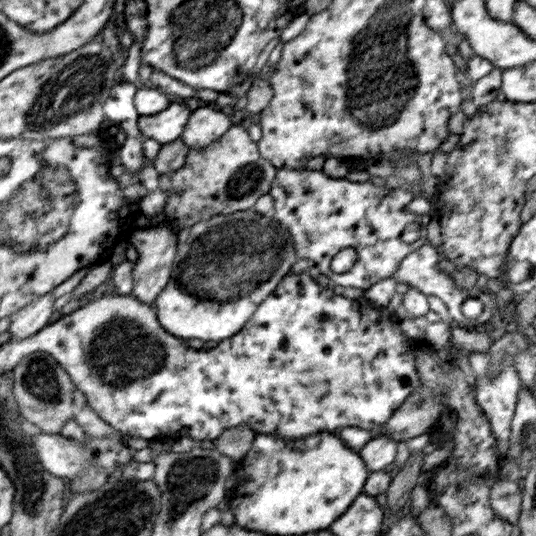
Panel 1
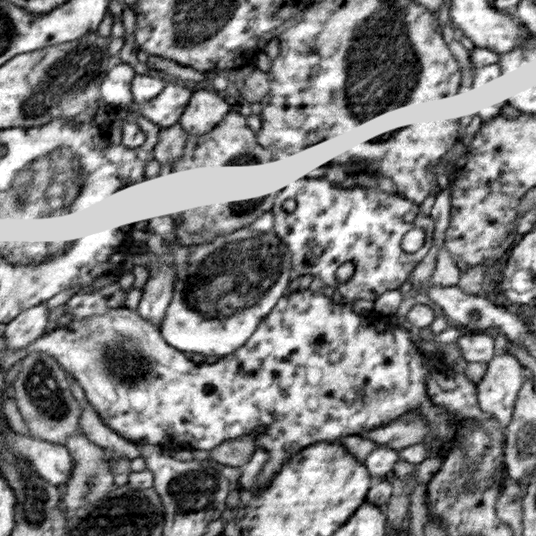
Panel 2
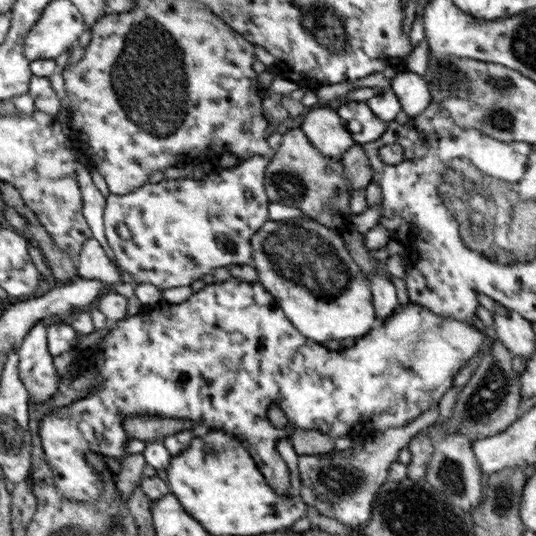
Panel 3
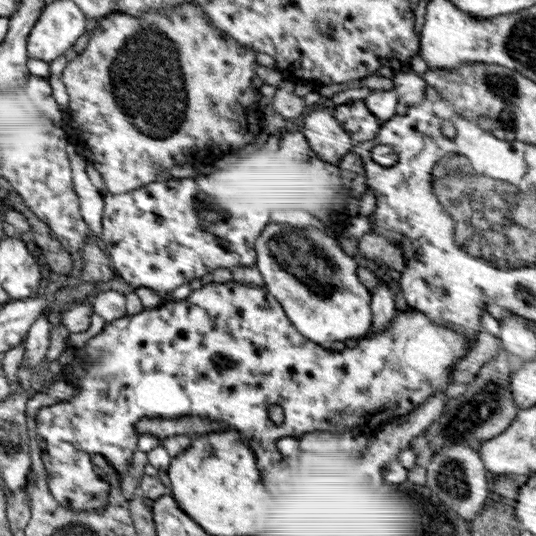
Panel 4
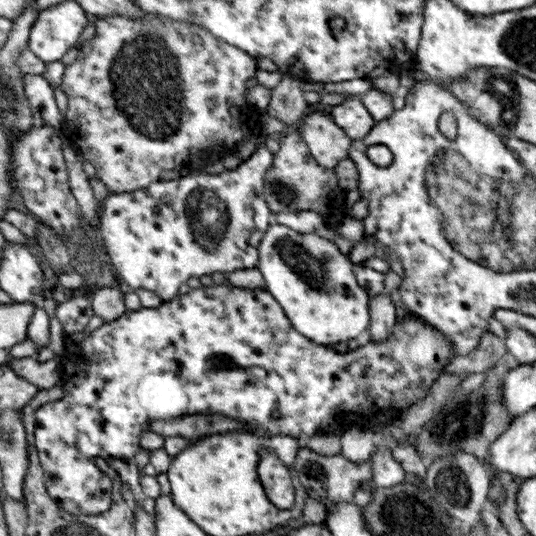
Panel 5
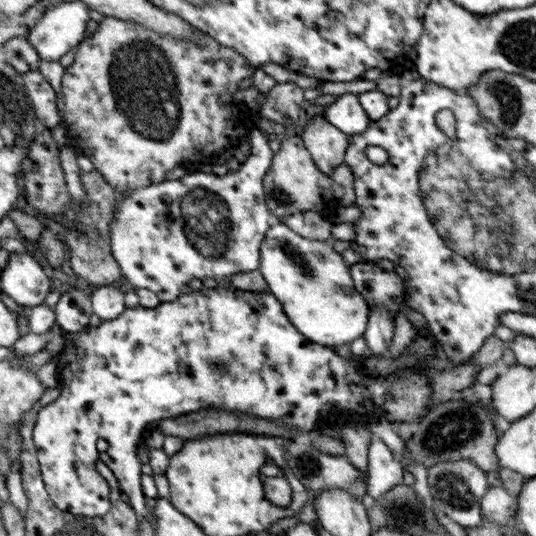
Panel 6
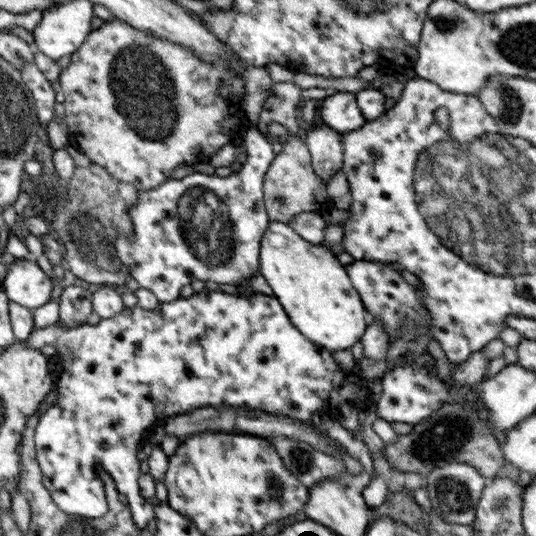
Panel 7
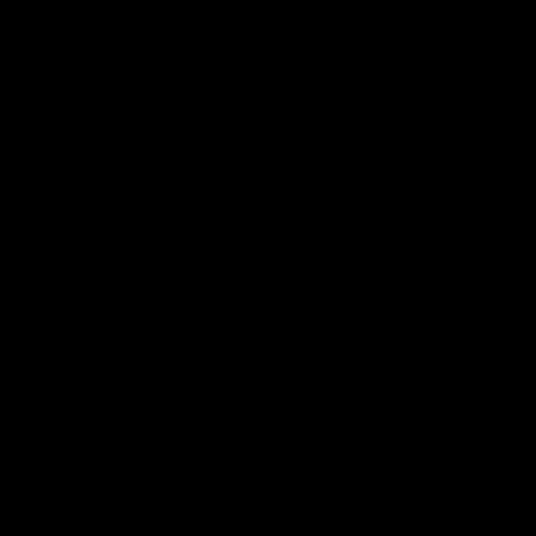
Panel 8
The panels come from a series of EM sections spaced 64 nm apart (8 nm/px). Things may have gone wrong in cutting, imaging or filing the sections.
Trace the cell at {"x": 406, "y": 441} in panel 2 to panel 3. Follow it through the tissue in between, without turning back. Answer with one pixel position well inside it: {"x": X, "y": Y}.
{"x": 142, "y": 427}

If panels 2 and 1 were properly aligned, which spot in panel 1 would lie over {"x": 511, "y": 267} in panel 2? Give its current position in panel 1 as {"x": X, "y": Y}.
{"x": 509, "y": 259}

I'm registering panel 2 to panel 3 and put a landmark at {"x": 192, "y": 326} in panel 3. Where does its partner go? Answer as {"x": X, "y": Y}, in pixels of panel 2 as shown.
{"x": 346, "y": 338}

